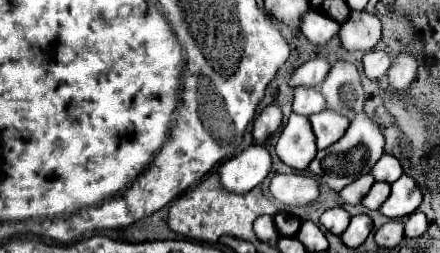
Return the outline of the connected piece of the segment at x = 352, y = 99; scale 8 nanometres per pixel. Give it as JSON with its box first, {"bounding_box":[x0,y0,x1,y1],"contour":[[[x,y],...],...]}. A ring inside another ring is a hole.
{"bounding_box":[320,60,366,120],"contour":[[[344,60],[332,64],[330,74],[320,86],[320,94],[324,96],[328,110],[334,110],[350,120],[362,112],[366,100],[356,66]]]}

